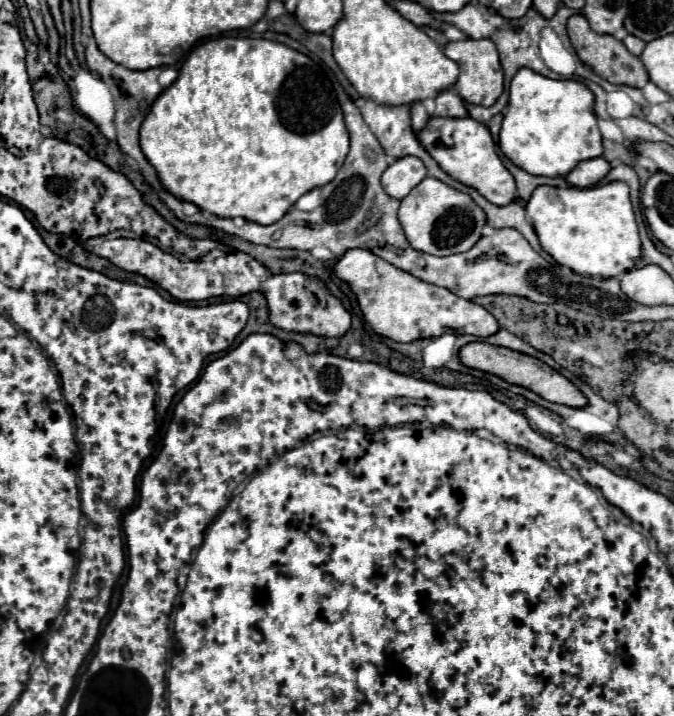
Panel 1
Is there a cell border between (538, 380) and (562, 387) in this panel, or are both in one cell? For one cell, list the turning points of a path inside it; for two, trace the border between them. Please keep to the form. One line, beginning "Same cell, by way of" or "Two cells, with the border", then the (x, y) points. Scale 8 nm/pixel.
Same cell, by way of (550, 383)

